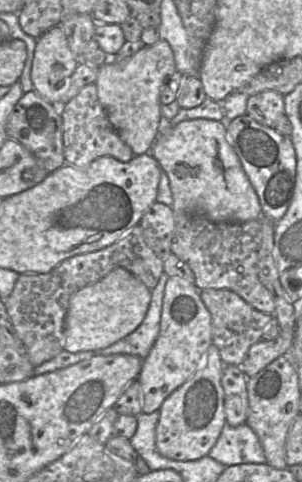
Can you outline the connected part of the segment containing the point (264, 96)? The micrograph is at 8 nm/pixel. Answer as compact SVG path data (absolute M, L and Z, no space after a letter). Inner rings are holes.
M265 90L255 95L250 95L247 101L247 115L262 125L274 127L277 120L285 115L284 95L274 90Z

